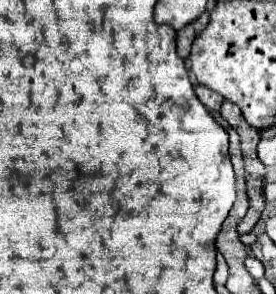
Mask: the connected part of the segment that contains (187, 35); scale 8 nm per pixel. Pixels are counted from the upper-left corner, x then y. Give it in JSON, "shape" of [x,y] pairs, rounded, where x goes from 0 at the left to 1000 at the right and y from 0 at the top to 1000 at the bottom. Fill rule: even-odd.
{"shape":[[[725,58],[717,71],[674,85],[674,99],[652,99],[652,105],[645,105],[645,187],[652,187],[659,201],[674,201],[674,194],[688,187],[703,126],[717,119],[725,99],[739,99],[739,85],[746,85],[746,58]],[[725,71],[739,71],[739,78],[725,78]],[[717,78],[725,78],[725,85],[717,85]]]}

